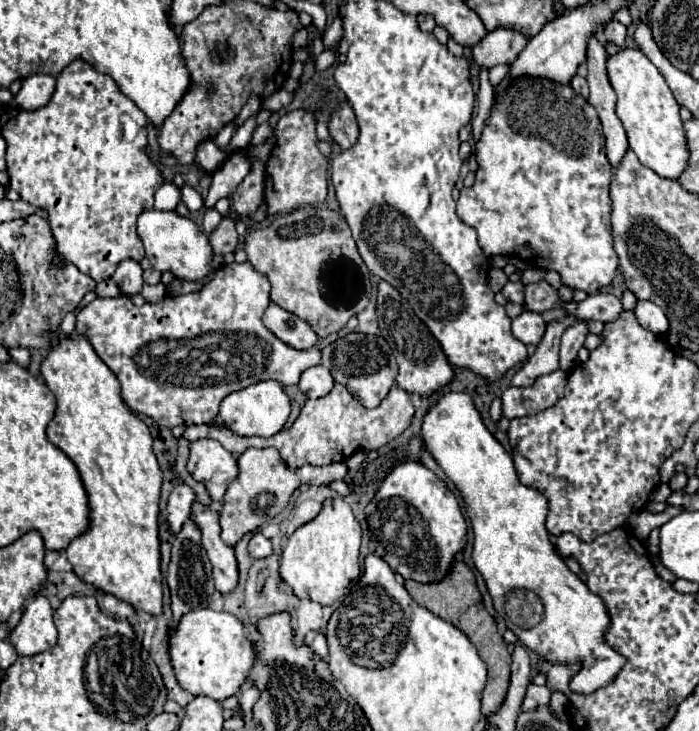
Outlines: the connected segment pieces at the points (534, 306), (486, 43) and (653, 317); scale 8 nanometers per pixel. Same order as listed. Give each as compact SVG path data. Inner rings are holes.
M546 280L526 286L526 308L528 310L544 312L554 306L560 306L560 298L558 298L558 292Z
M496 28L474 46L478 66L492 68L496 64L512 64L518 52L528 44L528 36L514 28Z
M638 300L634 314L636 314L638 324L642 324L642 328L646 328L654 334L666 334L668 332L668 318L654 302Z

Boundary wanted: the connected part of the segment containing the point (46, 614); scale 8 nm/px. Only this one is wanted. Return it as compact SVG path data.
M36 596L28 602L18 626L10 634L10 644L20 656L34 656L54 648L58 632L52 612L54 610L44 596Z

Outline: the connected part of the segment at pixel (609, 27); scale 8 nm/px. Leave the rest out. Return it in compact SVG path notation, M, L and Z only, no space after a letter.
M612 20L610 24L606 24L604 32L606 32L608 42L614 42L616 46L622 46L622 44L624 44L624 38L626 38L626 26L622 26L620 22L614 22L614 20Z

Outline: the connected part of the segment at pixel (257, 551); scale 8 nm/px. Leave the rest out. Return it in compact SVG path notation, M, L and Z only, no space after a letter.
M256 532L256 534L250 538L248 552L250 552L250 556L254 556L254 558L266 558L266 556L272 554L272 542L270 542L268 538L264 538L260 532Z

